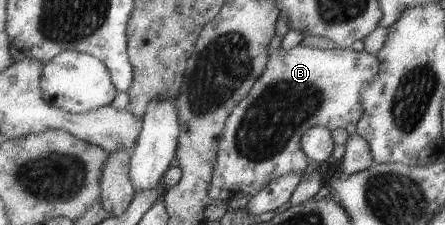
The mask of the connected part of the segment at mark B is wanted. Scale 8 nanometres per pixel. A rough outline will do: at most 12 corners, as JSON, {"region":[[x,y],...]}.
{"region":[[272,50],[225,123],[212,203],[300,171],[302,135],[364,113],[380,61]]}

